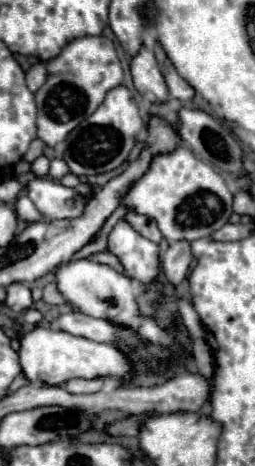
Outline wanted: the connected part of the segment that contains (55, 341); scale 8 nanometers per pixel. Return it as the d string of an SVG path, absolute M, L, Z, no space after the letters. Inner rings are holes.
M34 327L26 335L22 335L18 357L20 357L22 375L30 383L38 381L38 383L46 383L46 385L60 385L74 377L94 379L98 375L128 379L128 371L130 371L130 361L126 359L126 355L120 349L64 333L62 329L56 329L56 327Z

